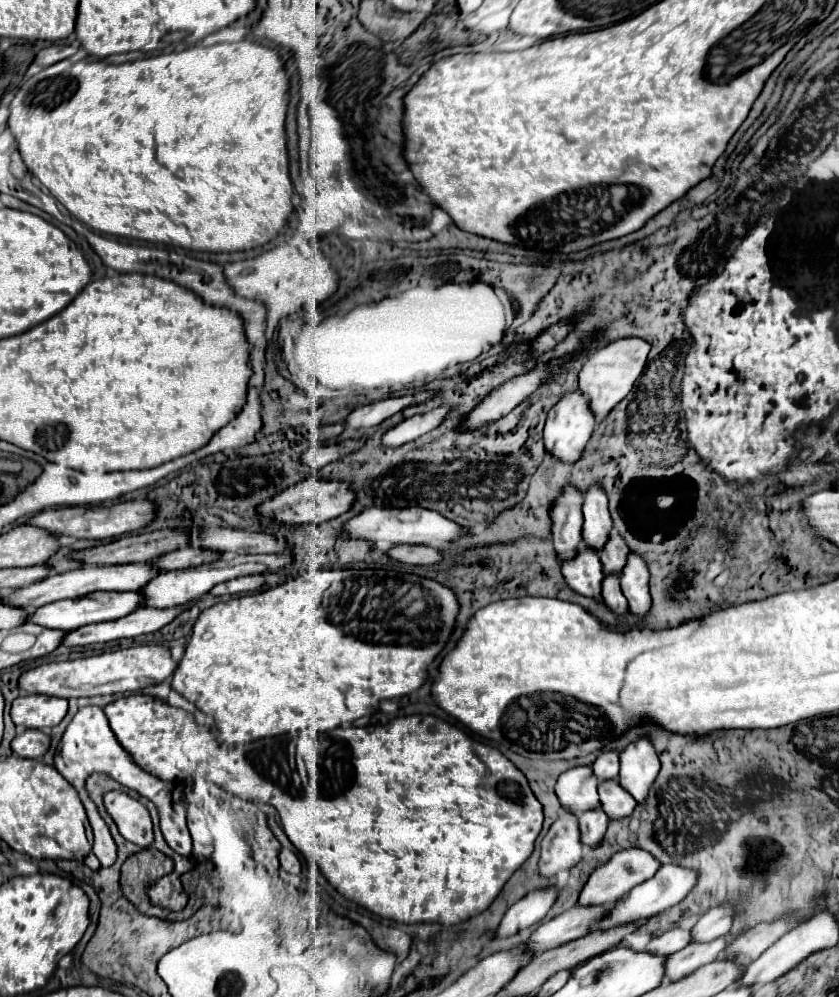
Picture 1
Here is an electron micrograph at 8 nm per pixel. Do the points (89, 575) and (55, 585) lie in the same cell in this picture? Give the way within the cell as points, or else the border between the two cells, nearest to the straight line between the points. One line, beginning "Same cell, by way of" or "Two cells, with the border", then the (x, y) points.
Same cell, by way of (71, 585)

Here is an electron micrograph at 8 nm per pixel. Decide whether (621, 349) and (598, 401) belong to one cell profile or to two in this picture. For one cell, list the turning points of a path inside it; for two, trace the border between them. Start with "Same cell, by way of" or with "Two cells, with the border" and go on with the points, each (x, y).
Same cell, by way of (599, 401)

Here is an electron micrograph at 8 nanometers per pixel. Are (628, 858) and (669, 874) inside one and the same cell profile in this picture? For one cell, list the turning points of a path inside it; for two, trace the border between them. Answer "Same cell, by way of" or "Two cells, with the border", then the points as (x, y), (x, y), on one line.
Two cells, with the border (614, 905), (622, 900), (631, 889), (640, 885), (643, 881), (654, 877), (662, 864)

